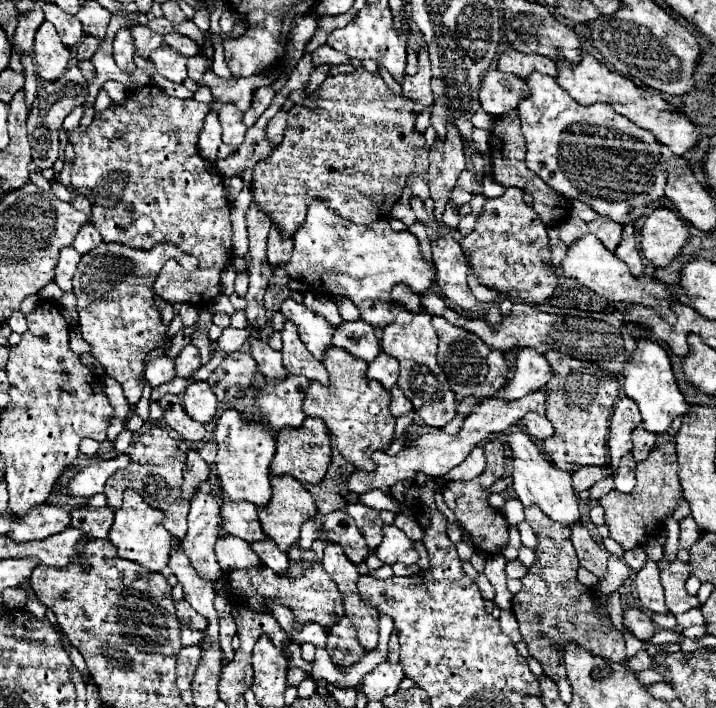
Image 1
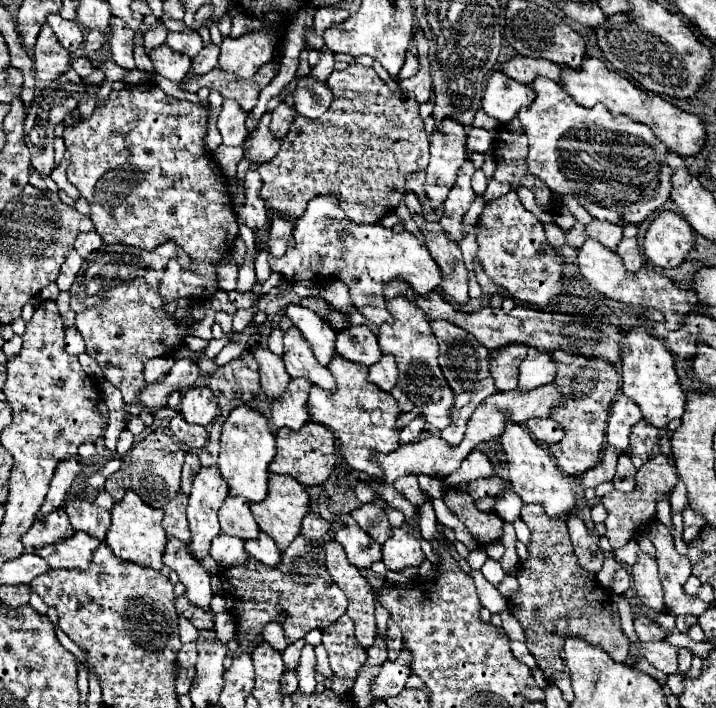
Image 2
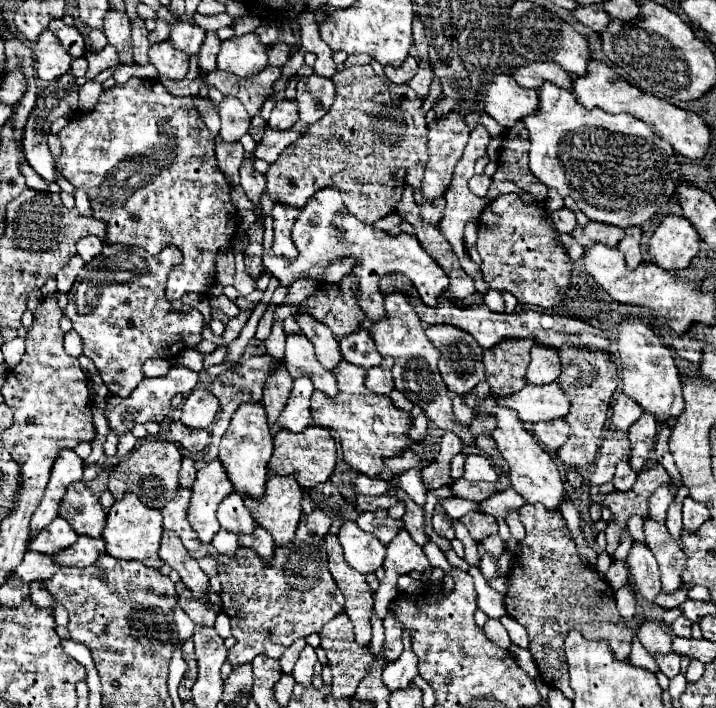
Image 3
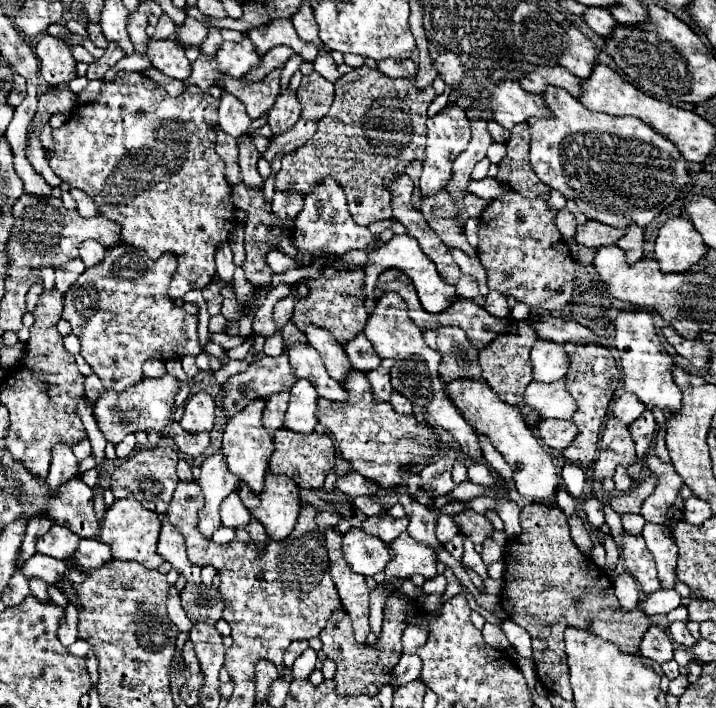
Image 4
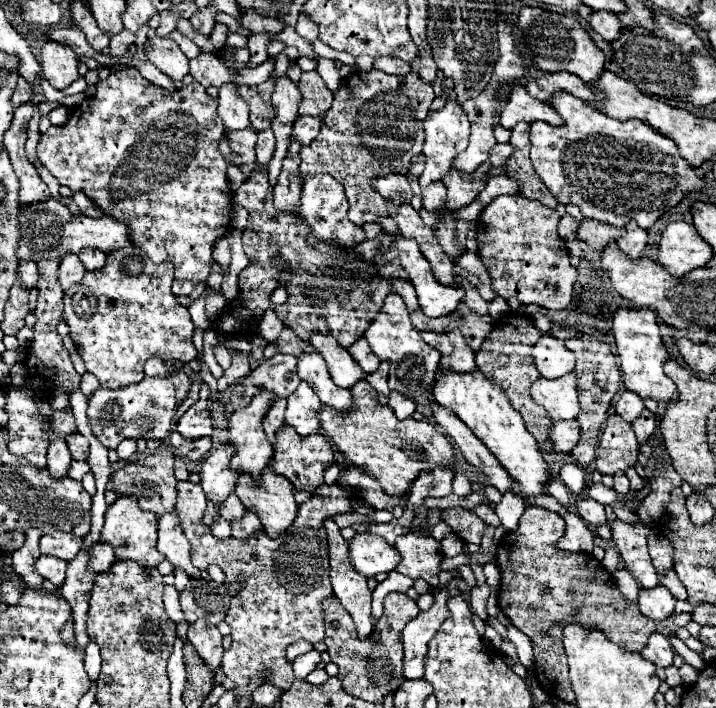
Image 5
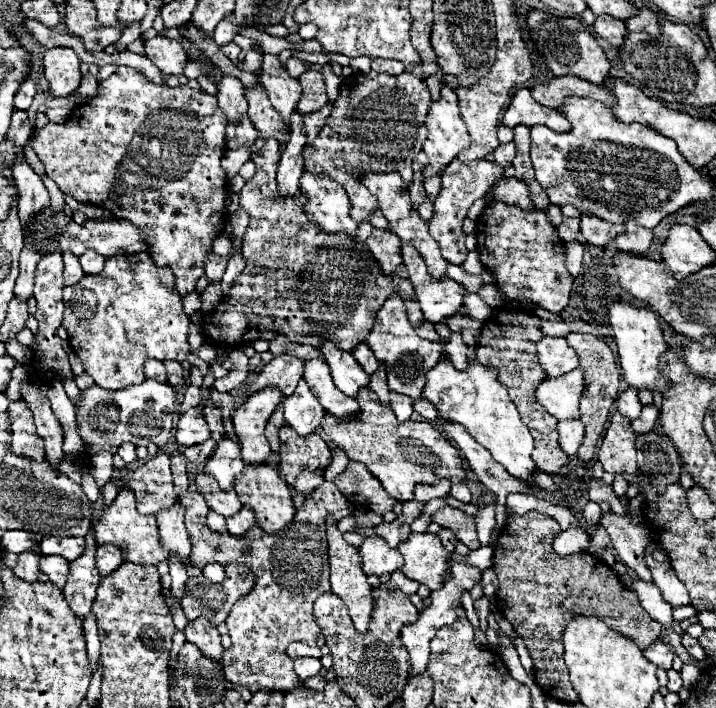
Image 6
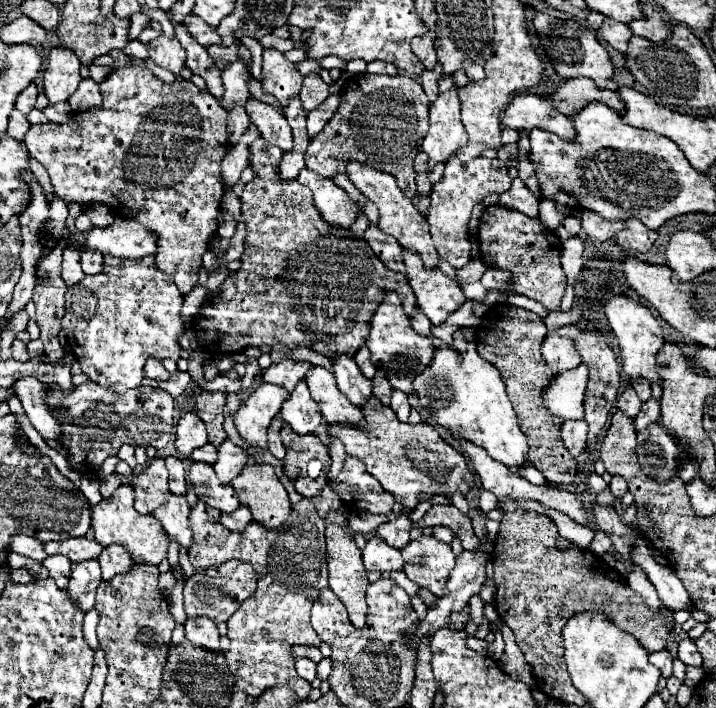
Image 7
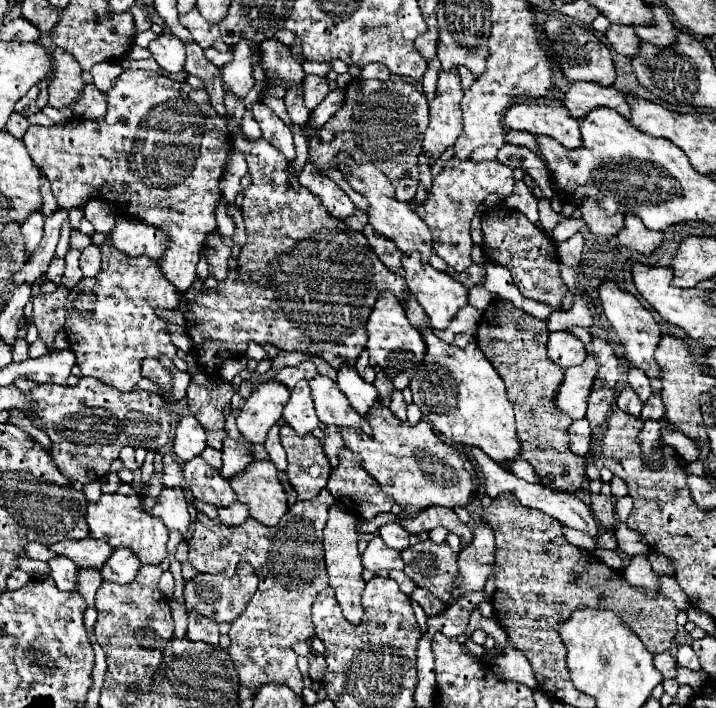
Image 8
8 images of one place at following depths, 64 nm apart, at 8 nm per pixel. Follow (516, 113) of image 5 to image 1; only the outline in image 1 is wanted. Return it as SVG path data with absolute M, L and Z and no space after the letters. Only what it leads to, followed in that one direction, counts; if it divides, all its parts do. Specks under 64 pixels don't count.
M500 70L486 72L478 88L480 106L492 116L502 116L510 112L524 96L528 96L528 86L524 84L524 80Z

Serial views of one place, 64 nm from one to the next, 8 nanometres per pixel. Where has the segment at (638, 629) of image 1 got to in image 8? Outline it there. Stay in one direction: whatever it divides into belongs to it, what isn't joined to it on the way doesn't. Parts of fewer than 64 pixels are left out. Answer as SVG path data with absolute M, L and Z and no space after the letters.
M664 652L664 654L656 654L654 656L654 666L660 670L660 674L664 678L674 678L676 676L676 660L672 658L672 654Z

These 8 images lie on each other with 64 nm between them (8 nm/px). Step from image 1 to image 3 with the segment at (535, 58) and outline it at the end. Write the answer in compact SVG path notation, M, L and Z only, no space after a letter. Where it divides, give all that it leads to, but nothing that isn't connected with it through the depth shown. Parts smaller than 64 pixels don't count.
M530 62L530 64L518 66L512 70L512 78L524 88L540 88L544 80L550 80L552 84L572 92L570 74L552 62Z

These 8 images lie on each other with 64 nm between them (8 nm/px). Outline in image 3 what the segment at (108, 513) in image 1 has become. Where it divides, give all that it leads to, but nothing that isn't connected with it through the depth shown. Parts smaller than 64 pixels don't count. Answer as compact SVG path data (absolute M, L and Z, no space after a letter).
M74 482L68 486L60 506L60 516L68 520L78 534L92 538L102 538L102 530L106 528L106 510L84 482Z

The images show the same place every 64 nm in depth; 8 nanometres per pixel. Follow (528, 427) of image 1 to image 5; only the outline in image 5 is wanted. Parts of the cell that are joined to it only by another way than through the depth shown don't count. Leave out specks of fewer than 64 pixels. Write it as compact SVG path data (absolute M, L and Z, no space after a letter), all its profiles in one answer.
M556 420L550 426L550 442L558 451L569 453L578 442L580 436L580 426L576 420Z

